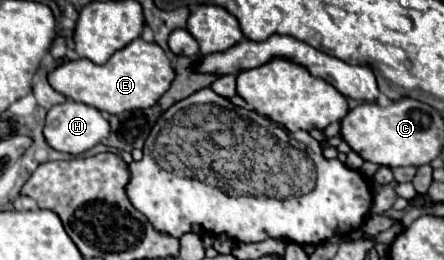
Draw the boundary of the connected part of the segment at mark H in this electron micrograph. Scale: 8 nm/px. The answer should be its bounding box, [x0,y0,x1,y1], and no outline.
[43,101,109,155]

